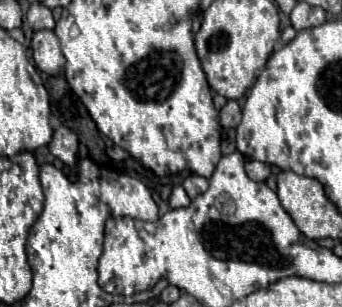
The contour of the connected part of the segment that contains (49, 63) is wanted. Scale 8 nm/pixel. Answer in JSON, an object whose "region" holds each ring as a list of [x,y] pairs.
{"region":[[[36,30],[32,38],[32,52],[34,52],[34,62],[36,66],[48,74],[56,76],[62,72],[66,58],[62,58],[60,42],[52,30]]]}

